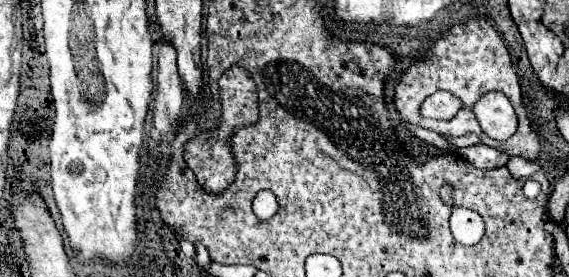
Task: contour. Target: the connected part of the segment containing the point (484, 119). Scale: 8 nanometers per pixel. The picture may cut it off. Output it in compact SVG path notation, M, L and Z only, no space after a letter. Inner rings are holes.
M491 91L485 93L475 105L473 113L479 115L481 129L493 139L507 139L517 129L517 117L503 93Z

